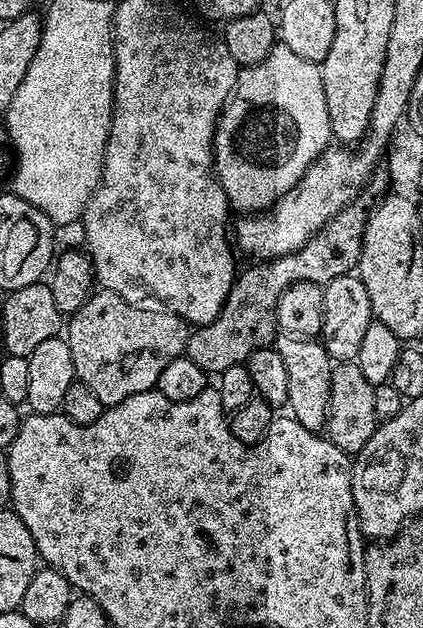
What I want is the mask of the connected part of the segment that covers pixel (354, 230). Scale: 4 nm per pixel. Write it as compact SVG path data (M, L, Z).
M361 196L342 212L338 212L338 216L331 218L309 242L302 244L302 248L277 258L257 261L249 270L241 269L236 275L236 281L232 283L232 290L228 293L222 312L218 312L218 316L210 324L193 329L189 333L186 357L194 360L194 364L198 364L198 368L202 368L209 376L219 376L226 368L245 365L255 350L269 349L278 337L276 309L278 300L282 292L286 292L286 288L299 282L313 282L324 286L330 280L338 276L346 276L357 269L370 213L370 202L368 206L366 198Z

